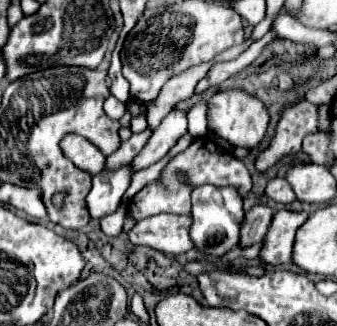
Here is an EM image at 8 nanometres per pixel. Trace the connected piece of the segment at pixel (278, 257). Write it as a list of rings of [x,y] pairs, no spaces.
[[[277,210],[273,214],[273,222],[261,244],[261,252],[259,252],[257,260],[261,260],[265,266],[287,264],[291,260],[295,232],[307,220],[307,216],[309,216],[307,212]]]

